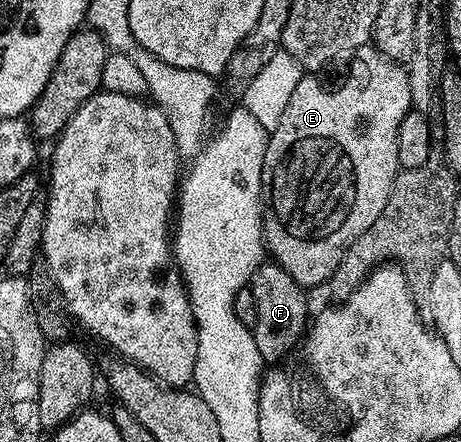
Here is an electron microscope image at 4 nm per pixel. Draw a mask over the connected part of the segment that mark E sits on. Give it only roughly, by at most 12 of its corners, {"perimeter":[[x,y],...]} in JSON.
{"perimeter":[[407,69],[305,74],[263,155],[263,243],[326,285],[385,210]]}

